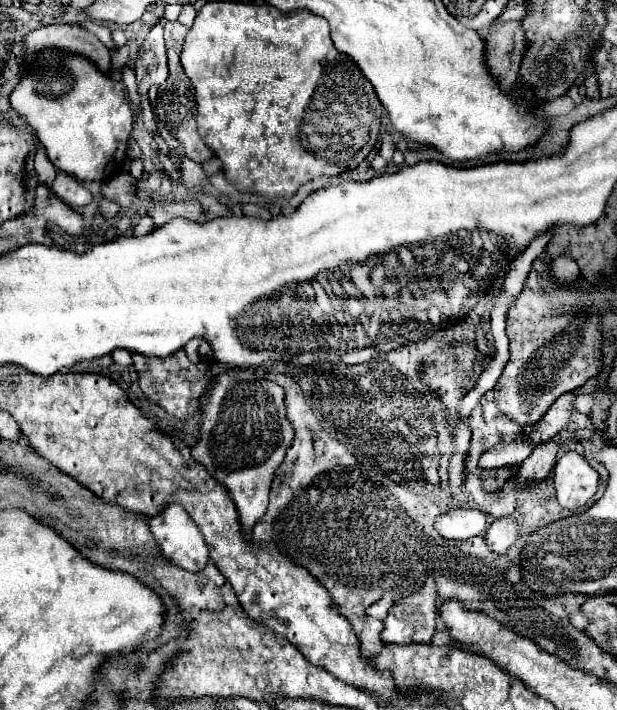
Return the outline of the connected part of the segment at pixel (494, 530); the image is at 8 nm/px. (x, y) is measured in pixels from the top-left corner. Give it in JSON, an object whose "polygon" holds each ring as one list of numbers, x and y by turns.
{"polygon":[[501,517,501,519,495,519,487,529,485,541,493,553,503,555,509,547,515,545,519,535,521,535,521,523,513,517]]}

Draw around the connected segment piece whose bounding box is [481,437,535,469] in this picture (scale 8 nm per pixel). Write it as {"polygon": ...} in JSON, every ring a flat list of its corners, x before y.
{"polygon":[[521,437,513,443,507,443,505,447,487,451,481,457,481,467,495,469,495,467,505,467,505,465,519,465,533,449,535,449,535,443,529,437]]}

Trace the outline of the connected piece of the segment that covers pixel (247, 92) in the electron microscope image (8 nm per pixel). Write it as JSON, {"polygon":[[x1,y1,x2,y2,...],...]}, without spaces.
{"polygon":[[231,1,205,3,199,9,199,13,193,21,193,27,189,29,189,33,185,37,185,45,181,51,181,65,195,87,197,105,199,105,199,135,215,151,215,155,223,161,223,171,225,171,227,179,239,191,257,191,263,195,275,193,281,197,291,197,303,183,307,183,319,175,339,175,343,171,355,169,369,155,369,151,375,145,379,125,381,125,379,119,383,113,383,105,377,99,377,93,375,93,373,85,367,81,367,77,363,83,363,73,359,71,359,67,347,55,339,53,333,47,333,41,329,37,327,19,323,19,307,9,283,13,273,5,245,5,245,3,231,3]]}

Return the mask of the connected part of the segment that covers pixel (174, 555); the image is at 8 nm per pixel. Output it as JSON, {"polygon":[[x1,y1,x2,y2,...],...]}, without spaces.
{"polygon":[[169,505,149,519,149,529,169,563,189,567,189,571,201,571,207,565,209,551,203,535,183,507]]}

